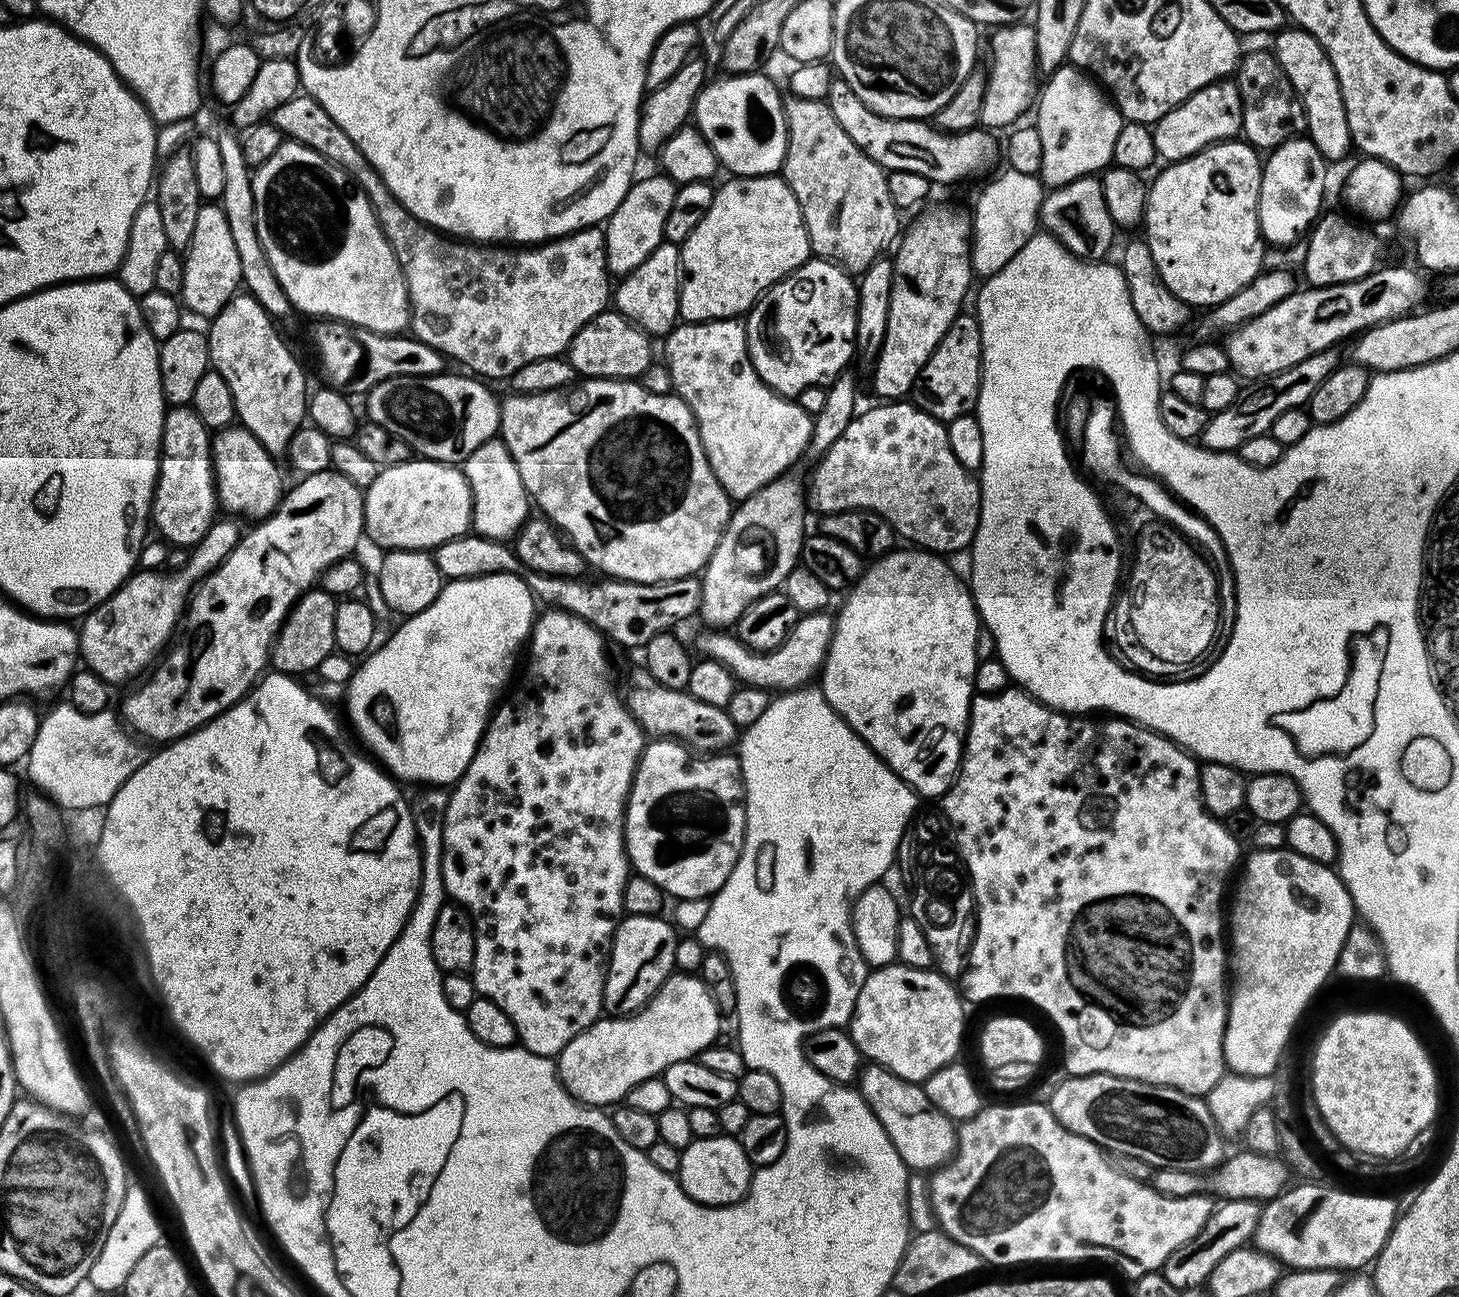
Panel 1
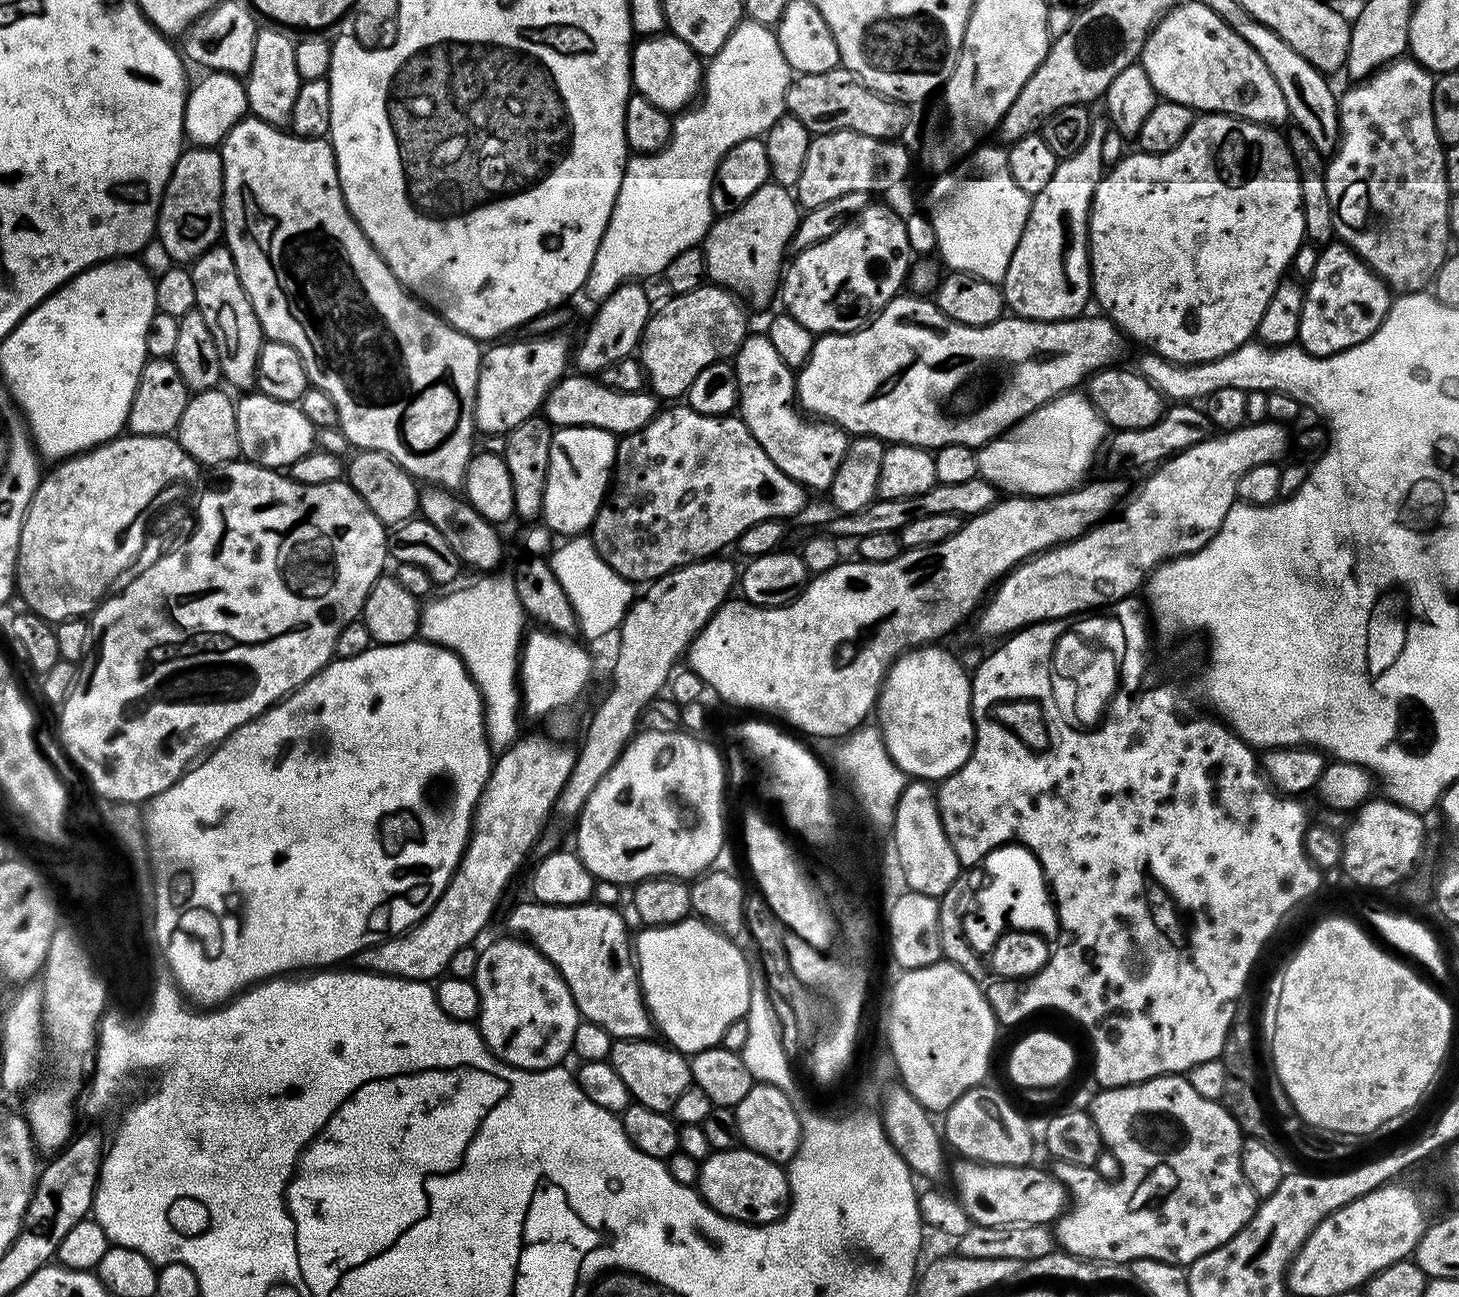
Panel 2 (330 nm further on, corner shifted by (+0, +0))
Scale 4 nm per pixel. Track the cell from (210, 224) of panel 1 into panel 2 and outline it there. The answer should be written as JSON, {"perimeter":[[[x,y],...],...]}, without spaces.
{"perimeter":[[[188,146],[181,151],[178,162],[168,179],[164,197],[160,203],[160,213],[156,215],[155,239],[160,239],[169,261],[180,266],[191,265],[206,250],[217,247],[224,231],[224,163],[216,148]]]}

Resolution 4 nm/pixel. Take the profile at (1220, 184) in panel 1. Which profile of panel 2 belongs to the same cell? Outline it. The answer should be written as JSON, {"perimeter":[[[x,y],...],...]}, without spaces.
{"perimeter":[[[1204,114],[1197,118],[1190,126],[1190,130],[1186,134],[1186,138],[1182,138],[1182,142],[1178,142],[1178,146],[1174,146],[1174,150],[1163,152],[1155,156],[1149,152],[1139,150],[1133,151],[1134,154],[1125,155],[1124,159],[1111,165],[1100,178],[1100,184],[1096,187],[1096,193],[1092,199],[1092,213],[1088,219],[1088,261],[1092,264],[1092,296],[1100,303],[1099,311],[1103,313],[1107,319],[1111,320],[1121,333],[1129,341],[1137,340],[1140,344],[1145,344],[1148,347],[1149,353],[1160,355],[1166,360],[1175,362],[1181,366],[1202,366],[1207,363],[1212,363],[1224,356],[1228,356],[1232,352],[1236,352],[1241,345],[1249,343],[1257,330],[1258,322],[1265,316],[1266,306],[1269,305],[1270,298],[1273,297],[1274,290],[1280,285],[1281,280],[1285,277],[1286,268],[1290,268],[1295,261],[1296,254],[1299,248],[1305,241],[1305,220],[1303,216],[1303,206],[1301,200],[1301,184],[1300,174],[1294,162],[1294,158],[1287,145],[1287,141],[1276,133],[1275,129],[1262,124],[1252,124],[1249,120],[1239,120],[1236,116],[1222,116],[1219,114]]]}

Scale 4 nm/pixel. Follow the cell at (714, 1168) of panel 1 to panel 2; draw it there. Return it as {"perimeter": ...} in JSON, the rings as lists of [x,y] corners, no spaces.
{"perimeter":[[[743,1146],[708,1155],[700,1166],[698,1191],[718,1215],[742,1224],[772,1224],[790,1207],[787,1171],[773,1160]]]}

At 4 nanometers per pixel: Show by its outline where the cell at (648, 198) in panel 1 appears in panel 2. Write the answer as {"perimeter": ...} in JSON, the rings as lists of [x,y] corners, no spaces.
{"perimeter":[[[626,282],[618,286],[605,300],[599,301],[596,317],[584,332],[584,341],[574,348],[574,368],[580,374],[603,374],[608,367],[619,360],[631,357],[639,349],[640,339],[648,317],[654,311],[654,304],[648,301],[648,292],[640,282]]]}

